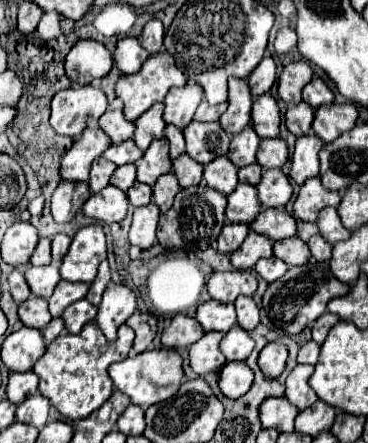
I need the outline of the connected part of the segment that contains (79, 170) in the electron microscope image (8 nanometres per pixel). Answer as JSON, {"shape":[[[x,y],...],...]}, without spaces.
{"shape":[[[85,128],[85,132],[73,142],[69,152],[61,160],[61,178],[69,182],[87,182],[91,162],[99,158],[109,146],[111,140],[101,128]]]}

